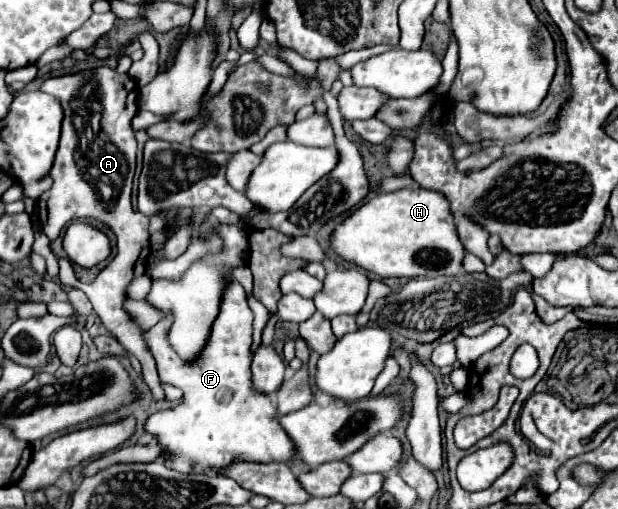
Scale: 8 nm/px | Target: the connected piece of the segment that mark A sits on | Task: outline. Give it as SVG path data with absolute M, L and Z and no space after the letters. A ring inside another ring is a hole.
M102 66L78 74L68 74L60 78L48 78L42 88L56 96L64 108L62 136L56 152L50 177L53 185L46 194L38 198L37 217L42 232L56 240L62 234L62 228L74 220L90 218L92 222L102 222L118 238L118 254L100 270L98 278L92 284L82 284L72 270L68 258L60 258L60 282L70 288L82 290L102 324L118 338L118 342L138 358L142 364L144 382L150 386L156 400L164 400L164 392L158 382L156 362L144 344L144 330L140 324L126 312L124 302L128 300L128 286L136 276L142 276L148 268L150 242L148 242L148 224L150 218L132 210L130 192L136 166L136 136L132 128L132 118L138 112L138 90L128 74L118 74L114 68ZM114 134L114 140L112 140Z

